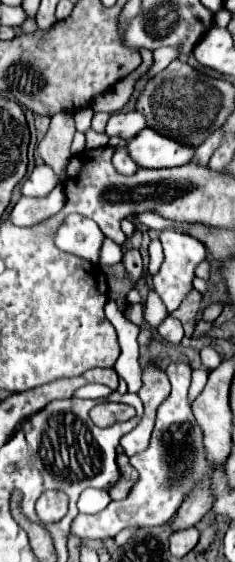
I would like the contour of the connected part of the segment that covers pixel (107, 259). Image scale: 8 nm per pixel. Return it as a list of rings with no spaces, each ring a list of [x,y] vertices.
[[[104,237],[104,243],[102,243],[102,249],[100,249],[100,259],[98,259],[98,265],[102,267],[110,267],[110,265],[116,265],[122,261],[122,247],[118,243],[114,243],[112,239]]]

